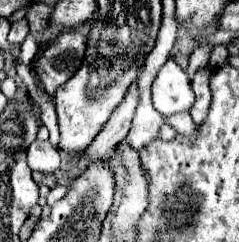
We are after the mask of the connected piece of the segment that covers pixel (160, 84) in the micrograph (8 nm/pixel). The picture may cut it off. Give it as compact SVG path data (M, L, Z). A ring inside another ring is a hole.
M168 60L162 68L172 68L172 70L160 72L158 78L154 80L152 86L154 108L164 116L188 112L194 104L194 92L190 88L186 72L180 70L180 66L174 60Z

